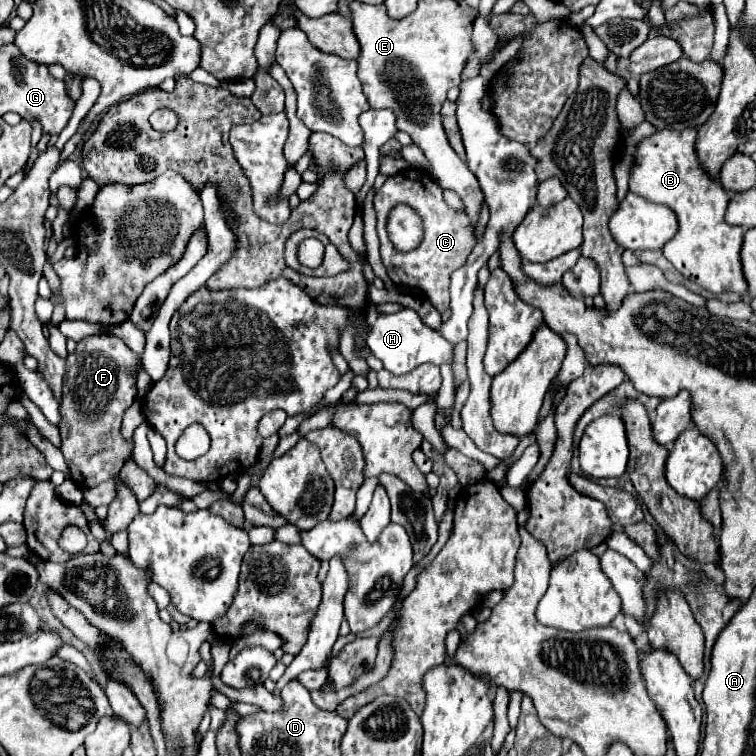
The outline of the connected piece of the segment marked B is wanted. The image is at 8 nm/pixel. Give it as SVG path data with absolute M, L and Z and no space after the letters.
M657 129L651 137L641 139L631 165L629 191L643 195L649 201L663 203L675 211L679 231L665 243L663 255L683 277L713 293L747 293L739 261L743 229L725 223L725 209L729 203L727 191L719 177L711 177L701 167L695 153L695 139L697 129Z

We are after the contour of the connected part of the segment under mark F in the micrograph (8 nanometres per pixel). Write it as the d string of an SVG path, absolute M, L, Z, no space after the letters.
M99 335L77 343L77 351L67 357L63 397L59 405L61 453L69 463L73 483L81 489L95 487L115 477L133 453L133 443L121 437L121 419L137 395L139 355L119 337Z

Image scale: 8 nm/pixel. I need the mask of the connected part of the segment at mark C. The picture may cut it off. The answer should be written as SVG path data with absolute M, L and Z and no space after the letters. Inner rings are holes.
M407 169L403 173L397 173L385 181L385 185L375 191L375 213L377 213L377 233L381 239L381 259L387 269L389 279L397 287L417 289L421 291L431 305L443 313L449 309L449 277L455 269L459 269L469 253L475 247L475 233L471 231L471 221L465 213L459 213L443 201L443 189L431 181L431 175L423 169ZM395 205L409 205L415 213L423 219L423 241L413 251L401 253L391 251L391 239L387 235L387 217L391 213L391 207Z

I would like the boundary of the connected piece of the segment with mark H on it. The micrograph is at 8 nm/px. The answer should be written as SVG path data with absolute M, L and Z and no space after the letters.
M407 307L391 315L379 315L377 321L369 327L367 347L383 361L383 367L393 375L405 375L423 363L441 365L453 361L451 343L445 337L441 337L439 331L423 325L419 315Z

